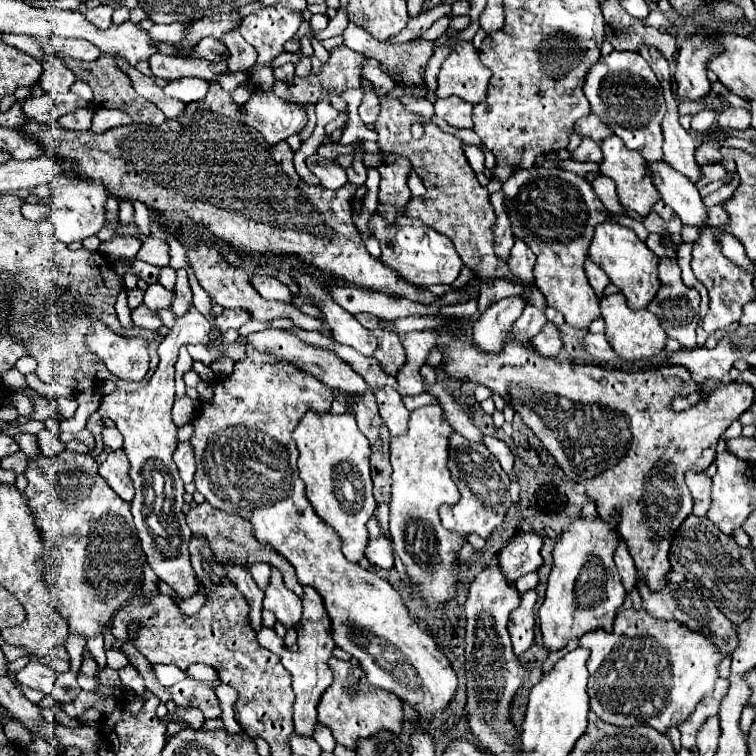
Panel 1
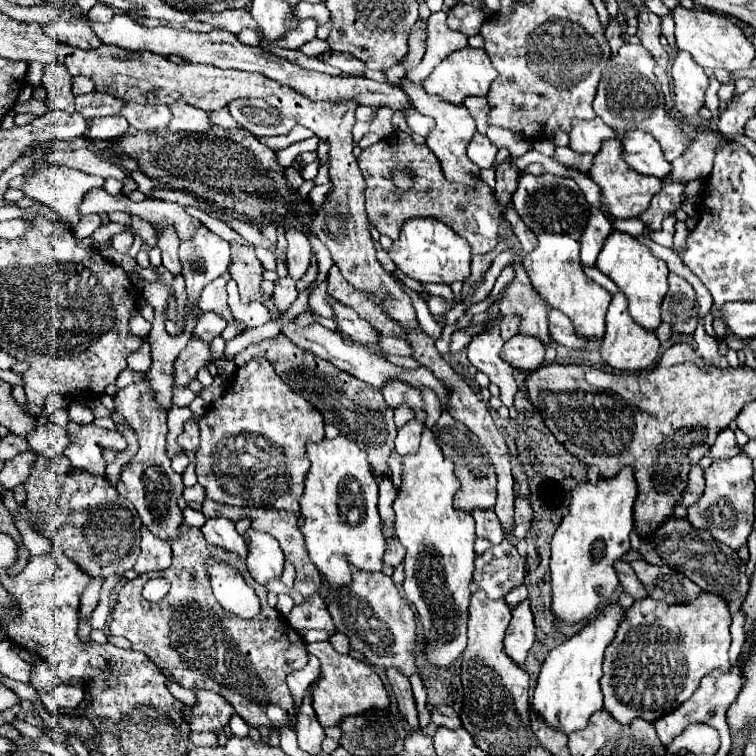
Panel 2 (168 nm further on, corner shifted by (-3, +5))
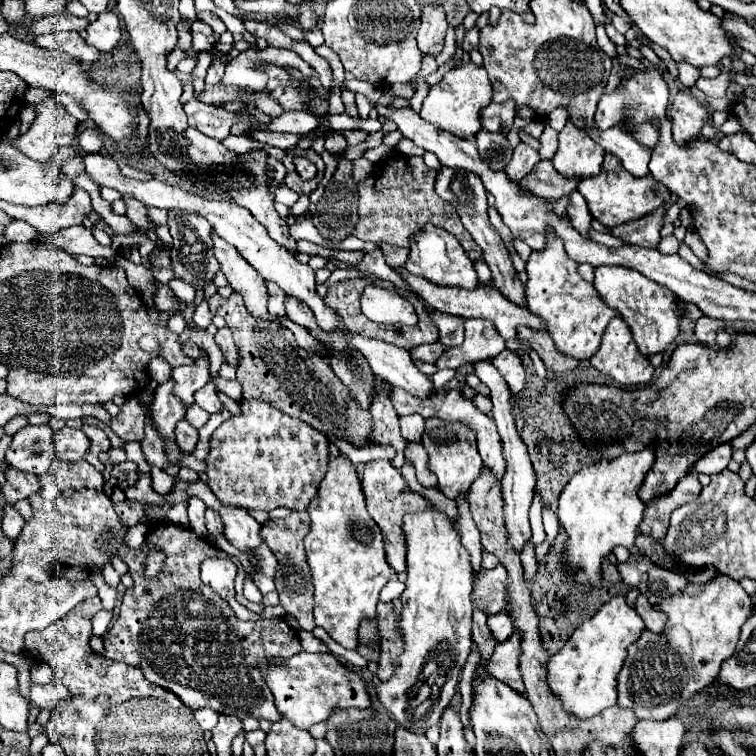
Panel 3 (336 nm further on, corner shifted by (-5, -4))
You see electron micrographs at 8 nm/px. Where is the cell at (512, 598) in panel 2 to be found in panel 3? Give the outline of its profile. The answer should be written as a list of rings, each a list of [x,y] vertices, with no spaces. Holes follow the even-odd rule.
[[[498,612],[494,616],[488,616],[488,628],[496,644],[502,644],[506,638],[512,636],[512,618],[508,614]]]

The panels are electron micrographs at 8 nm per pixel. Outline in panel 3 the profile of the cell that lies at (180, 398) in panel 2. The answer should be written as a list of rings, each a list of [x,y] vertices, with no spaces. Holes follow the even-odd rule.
[[[180,420],[176,424],[176,440],[178,440],[180,450],[192,454],[196,448],[196,442],[198,442],[198,430],[192,424],[188,424],[186,420]]]

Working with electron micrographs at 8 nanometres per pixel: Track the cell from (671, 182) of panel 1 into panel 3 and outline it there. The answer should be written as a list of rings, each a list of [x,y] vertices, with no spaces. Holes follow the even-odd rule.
[[[584,128],[586,134],[596,140],[606,152],[614,154],[620,158],[622,166],[632,174],[632,176],[646,176],[648,174],[648,160],[650,160],[650,150],[638,144],[632,134],[628,134],[622,128],[608,128],[608,130],[598,130],[598,128]]]

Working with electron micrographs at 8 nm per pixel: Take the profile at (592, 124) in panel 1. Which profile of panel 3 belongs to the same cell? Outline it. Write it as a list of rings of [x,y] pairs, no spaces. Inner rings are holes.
[[[568,122],[560,132],[560,146],[552,158],[552,166],[568,180],[596,176],[602,168],[604,154],[598,142],[592,142],[582,128]]]

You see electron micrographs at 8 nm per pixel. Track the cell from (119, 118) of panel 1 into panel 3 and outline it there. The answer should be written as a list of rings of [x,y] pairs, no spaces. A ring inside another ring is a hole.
[[[86,128],[78,136],[78,144],[84,152],[100,152],[104,146],[104,136],[96,128]]]

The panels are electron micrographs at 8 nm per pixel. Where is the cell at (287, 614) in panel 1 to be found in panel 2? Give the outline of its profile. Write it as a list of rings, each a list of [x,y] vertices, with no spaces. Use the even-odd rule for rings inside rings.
[[[248,529],[248,535],[252,541],[248,547],[248,573],[260,585],[268,585],[268,581],[280,579],[284,571],[284,555],[278,541],[268,533],[252,529]]]

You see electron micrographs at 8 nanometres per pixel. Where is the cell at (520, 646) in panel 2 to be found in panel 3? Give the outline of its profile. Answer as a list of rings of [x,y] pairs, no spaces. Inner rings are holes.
[[[510,636],[504,644],[494,648],[494,654],[488,658],[484,672],[490,674],[492,678],[504,682],[512,690],[524,694],[524,682],[518,670],[518,656],[520,656],[520,640],[518,636]]]

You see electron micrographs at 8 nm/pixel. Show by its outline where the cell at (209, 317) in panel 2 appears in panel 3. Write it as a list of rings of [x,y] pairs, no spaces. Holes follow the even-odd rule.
[[[202,354],[196,364],[192,366],[178,366],[172,370],[172,380],[174,380],[174,396],[182,402],[184,410],[194,404],[194,392],[206,386],[210,380],[208,372],[208,356]]]

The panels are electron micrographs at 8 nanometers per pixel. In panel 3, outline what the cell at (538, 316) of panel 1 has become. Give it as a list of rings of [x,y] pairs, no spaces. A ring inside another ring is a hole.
[[[468,318],[464,326],[466,326],[464,344],[458,348],[448,348],[436,360],[438,370],[444,370],[444,368],[456,370],[464,364],[472,364],[478,360],[490,360],[506,348],[500,334],[496,334],[496,328],[492,326],[492,322],[484,318]]]

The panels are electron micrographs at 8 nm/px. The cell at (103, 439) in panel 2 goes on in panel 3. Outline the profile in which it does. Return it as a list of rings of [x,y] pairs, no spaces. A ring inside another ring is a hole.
[[[68,426],[62,430],[56,430],[52,440],[54,440],[56,454],[64,460],[82,460],[84,452],[88,450],[88,438],[84,436],[84,432]]]

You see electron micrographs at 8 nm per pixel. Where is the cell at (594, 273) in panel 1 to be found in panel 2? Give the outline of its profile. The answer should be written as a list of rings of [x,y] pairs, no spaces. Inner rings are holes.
[[[594,209],[590,211],[590,221],[584,229],[584,235],[582,235],[582,263],[586,267],[594,267],[596,265],[596,257],[604,245],[604,239],[612,233],[612,225],[610,221],[604,217],[602,211]]]

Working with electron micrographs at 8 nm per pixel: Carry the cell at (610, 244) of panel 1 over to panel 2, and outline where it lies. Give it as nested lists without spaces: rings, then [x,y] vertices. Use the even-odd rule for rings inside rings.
[[[612,231],[604,247],[598,255],[596,267],[608,275],[618,289],[626,295],[628,299],[628,311],[634,317],[636,323],[640,323],[646,329],[656,329],[660,325],[660,303],[668,291],[668,267],[662,259],[658,259],[644,243],[640,243],[636,237],[620,231]]]

